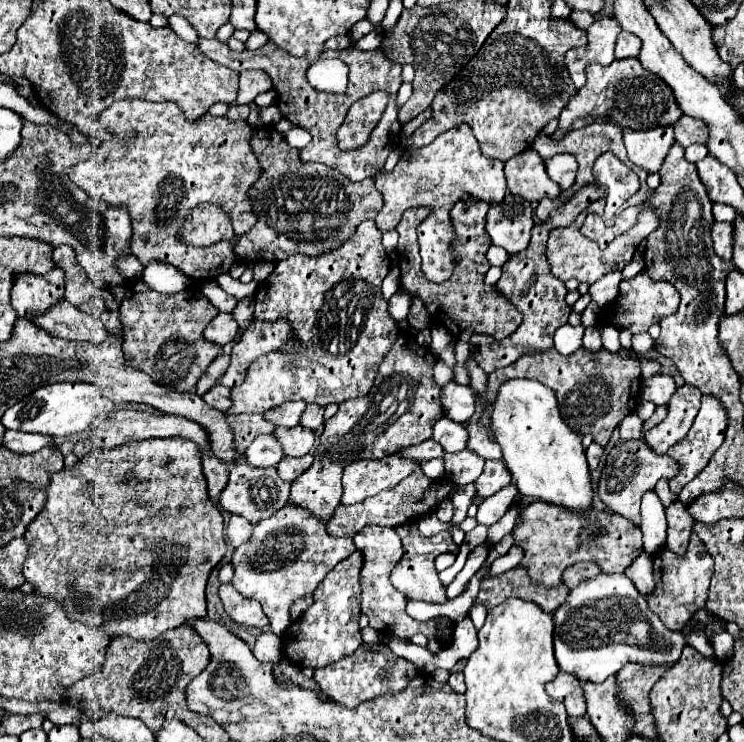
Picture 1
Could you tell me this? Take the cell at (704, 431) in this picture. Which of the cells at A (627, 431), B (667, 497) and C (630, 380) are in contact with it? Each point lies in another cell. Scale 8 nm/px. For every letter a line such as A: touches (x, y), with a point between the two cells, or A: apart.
A: apart
B: touches (670, 488)
C: apart

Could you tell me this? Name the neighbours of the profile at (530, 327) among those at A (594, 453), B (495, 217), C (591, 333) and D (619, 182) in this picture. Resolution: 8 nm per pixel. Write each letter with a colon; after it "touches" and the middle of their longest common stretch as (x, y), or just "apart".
A: apart
B: touches (528, 243)
C: apart
D: touches (600, 187)

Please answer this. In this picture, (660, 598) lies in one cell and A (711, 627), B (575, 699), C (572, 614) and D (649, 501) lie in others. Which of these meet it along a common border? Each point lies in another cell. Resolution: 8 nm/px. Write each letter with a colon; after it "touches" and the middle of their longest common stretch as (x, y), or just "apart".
A: touches (691, 616)
B: apart
C: touches (658, 617)
D: touches (658, 550)

